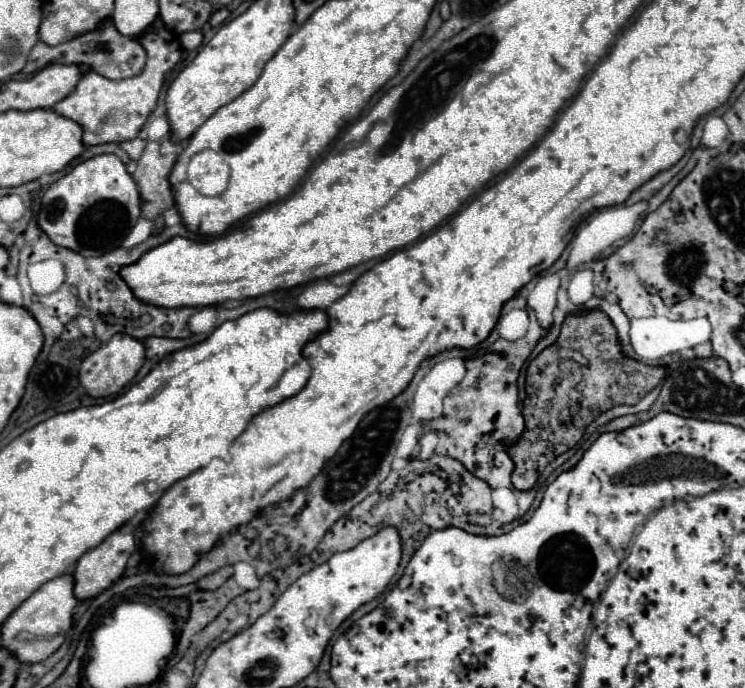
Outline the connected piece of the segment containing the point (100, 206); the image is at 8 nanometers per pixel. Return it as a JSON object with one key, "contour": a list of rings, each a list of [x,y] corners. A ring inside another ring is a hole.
{"contour":[[[100,154],[74,166],[66,176],[62,176],[44,192],[38,224],[54,244],[74,250],[82,256],[102,256],[104,252],[110,252],[122,244],[124,236],[128,236],[128,232],[134,228],[136,220],[140,218],[140,212],[142,210],[140,210],[138,186],[132,180],[132,176],[126,172],[126,166],[114,154]]]}

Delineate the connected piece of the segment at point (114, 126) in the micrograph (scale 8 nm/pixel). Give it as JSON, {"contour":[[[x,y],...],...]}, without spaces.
{"contour":[[[168,28],[158,30],[158,34],[142,34],[138,37],[140,44],[146,48],[146,66],[138,76],[126,80],[110,80],[100,76],[98,72],[90,70],[80,78],[74,92],[60,100],[54,110],[84,128],[84,144],[96,146],[104,142],[124,142],[136,138],[144,122],[148,120],[150,112],[156,106],[160,88],[164,84],[164,74],[176,66],[182,56],[180,40]]]}

